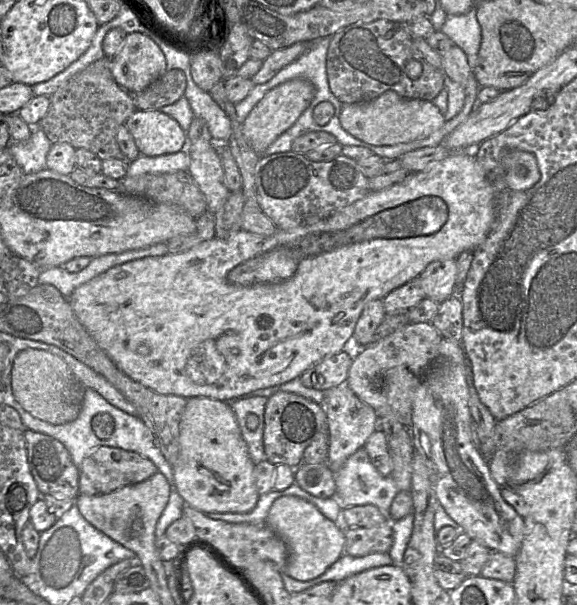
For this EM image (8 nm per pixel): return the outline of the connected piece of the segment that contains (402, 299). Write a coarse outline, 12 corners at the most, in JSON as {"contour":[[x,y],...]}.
{"contour":[[420,277],[387,294],[386,314],[408,313],[426,297]]}

